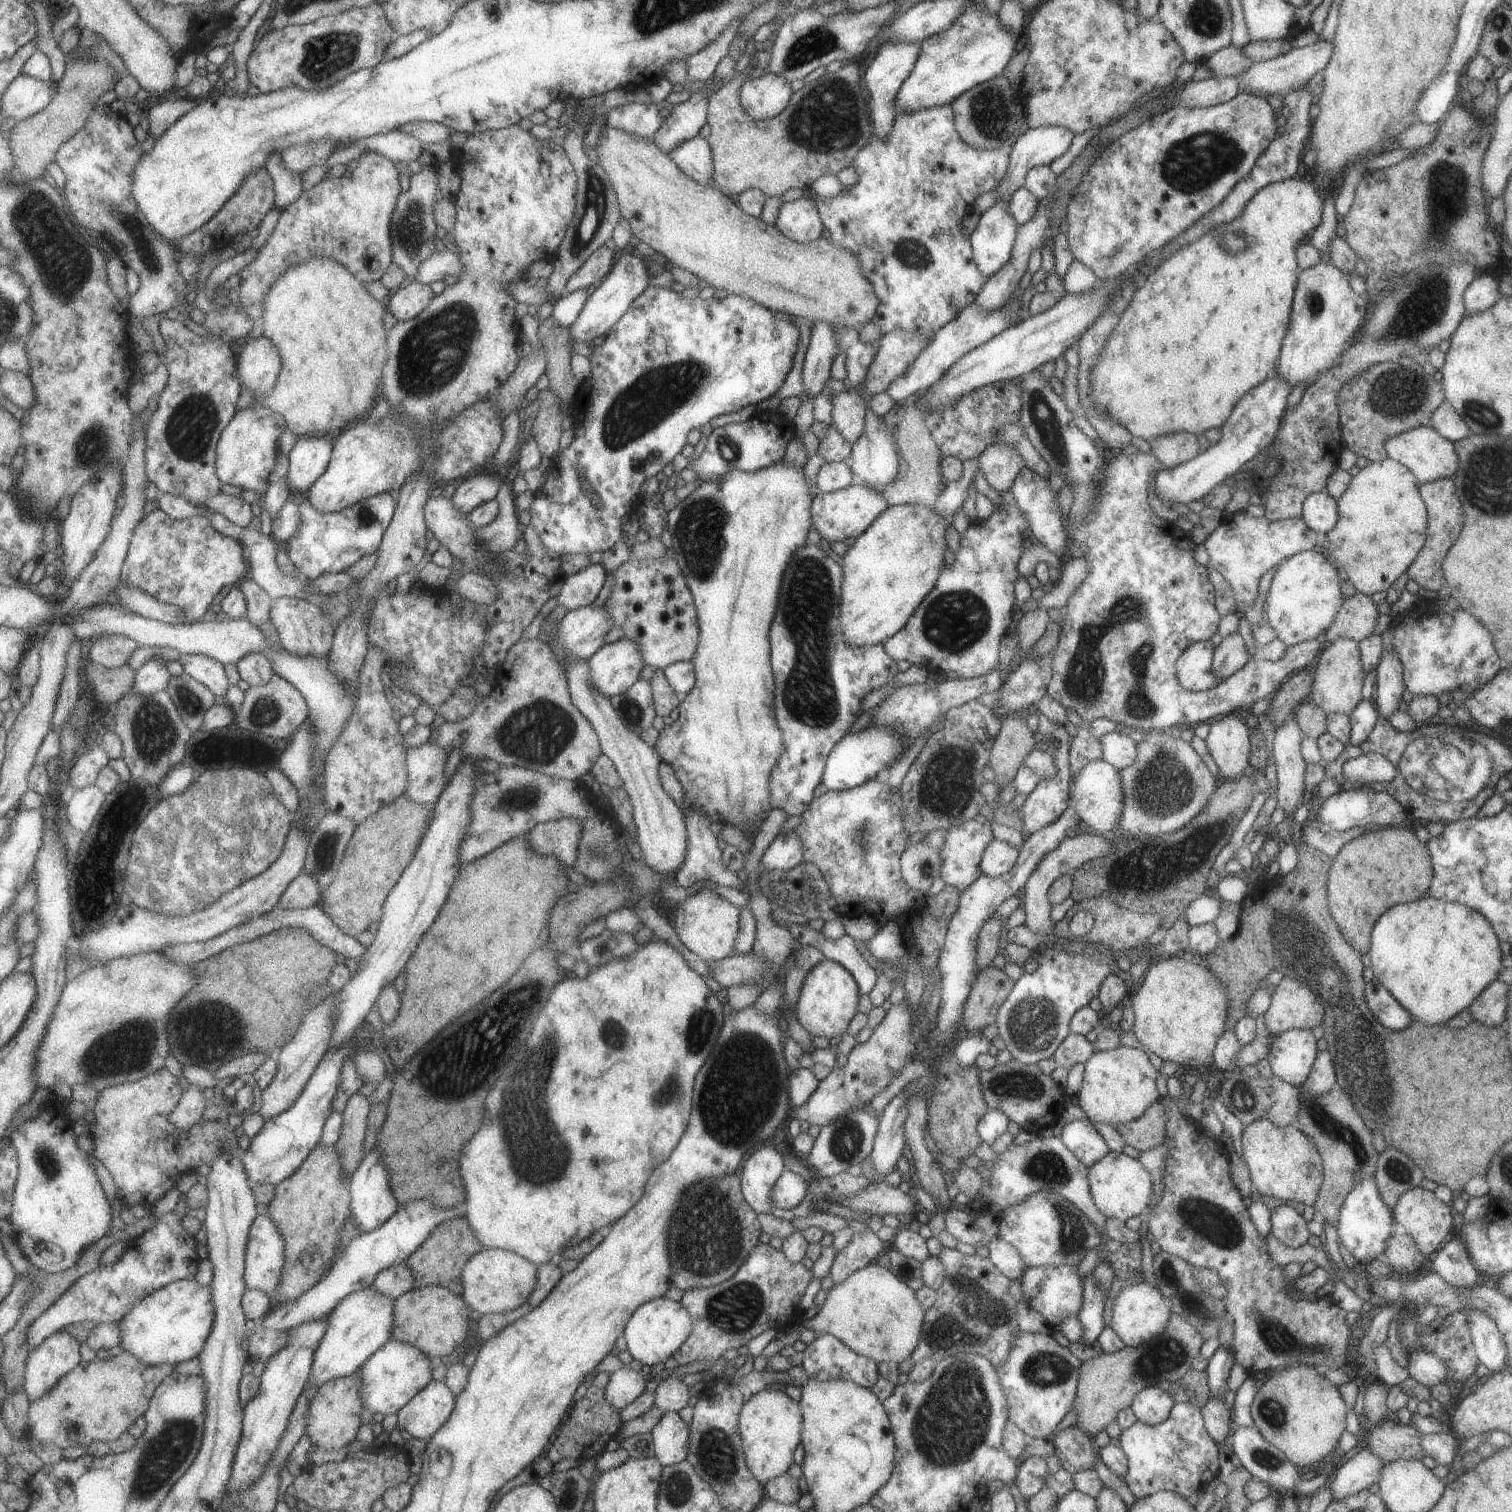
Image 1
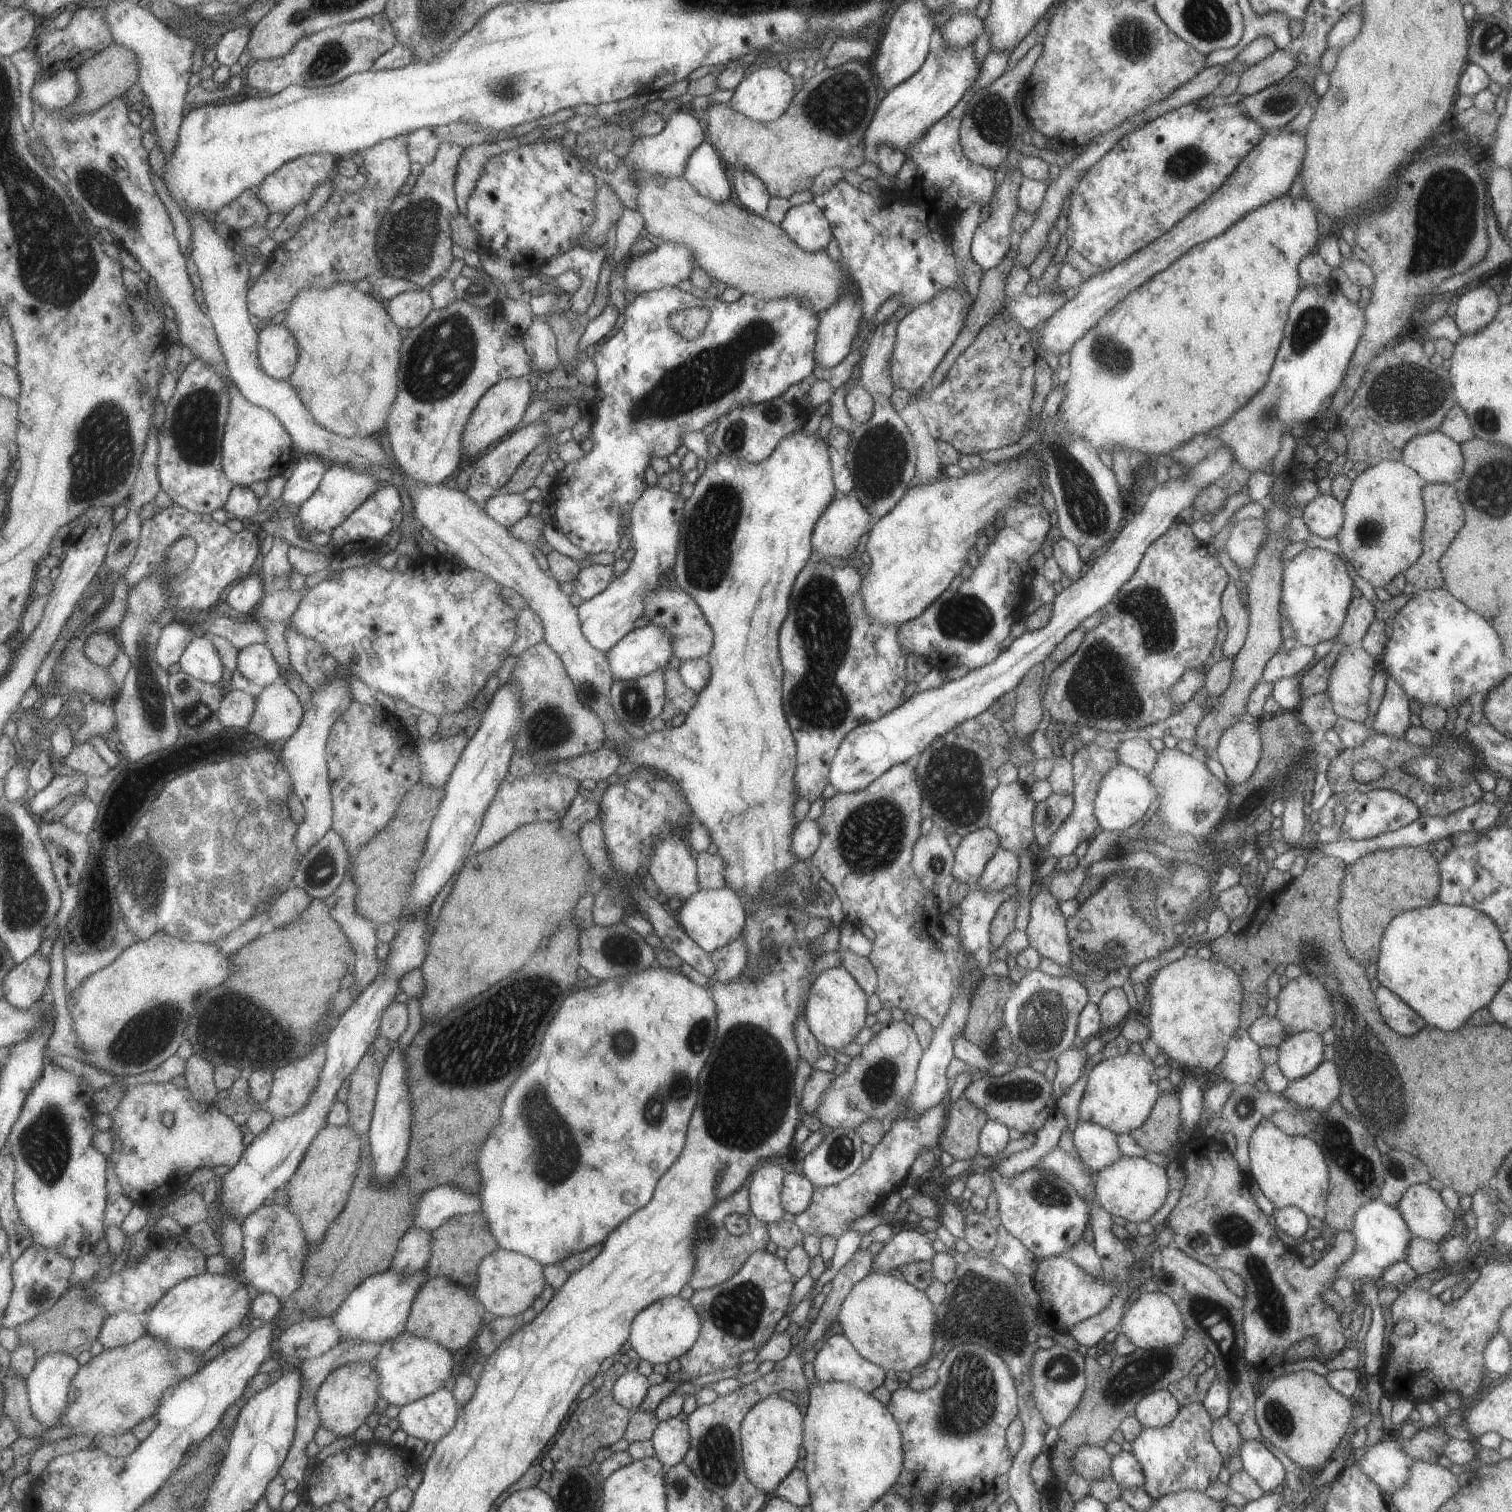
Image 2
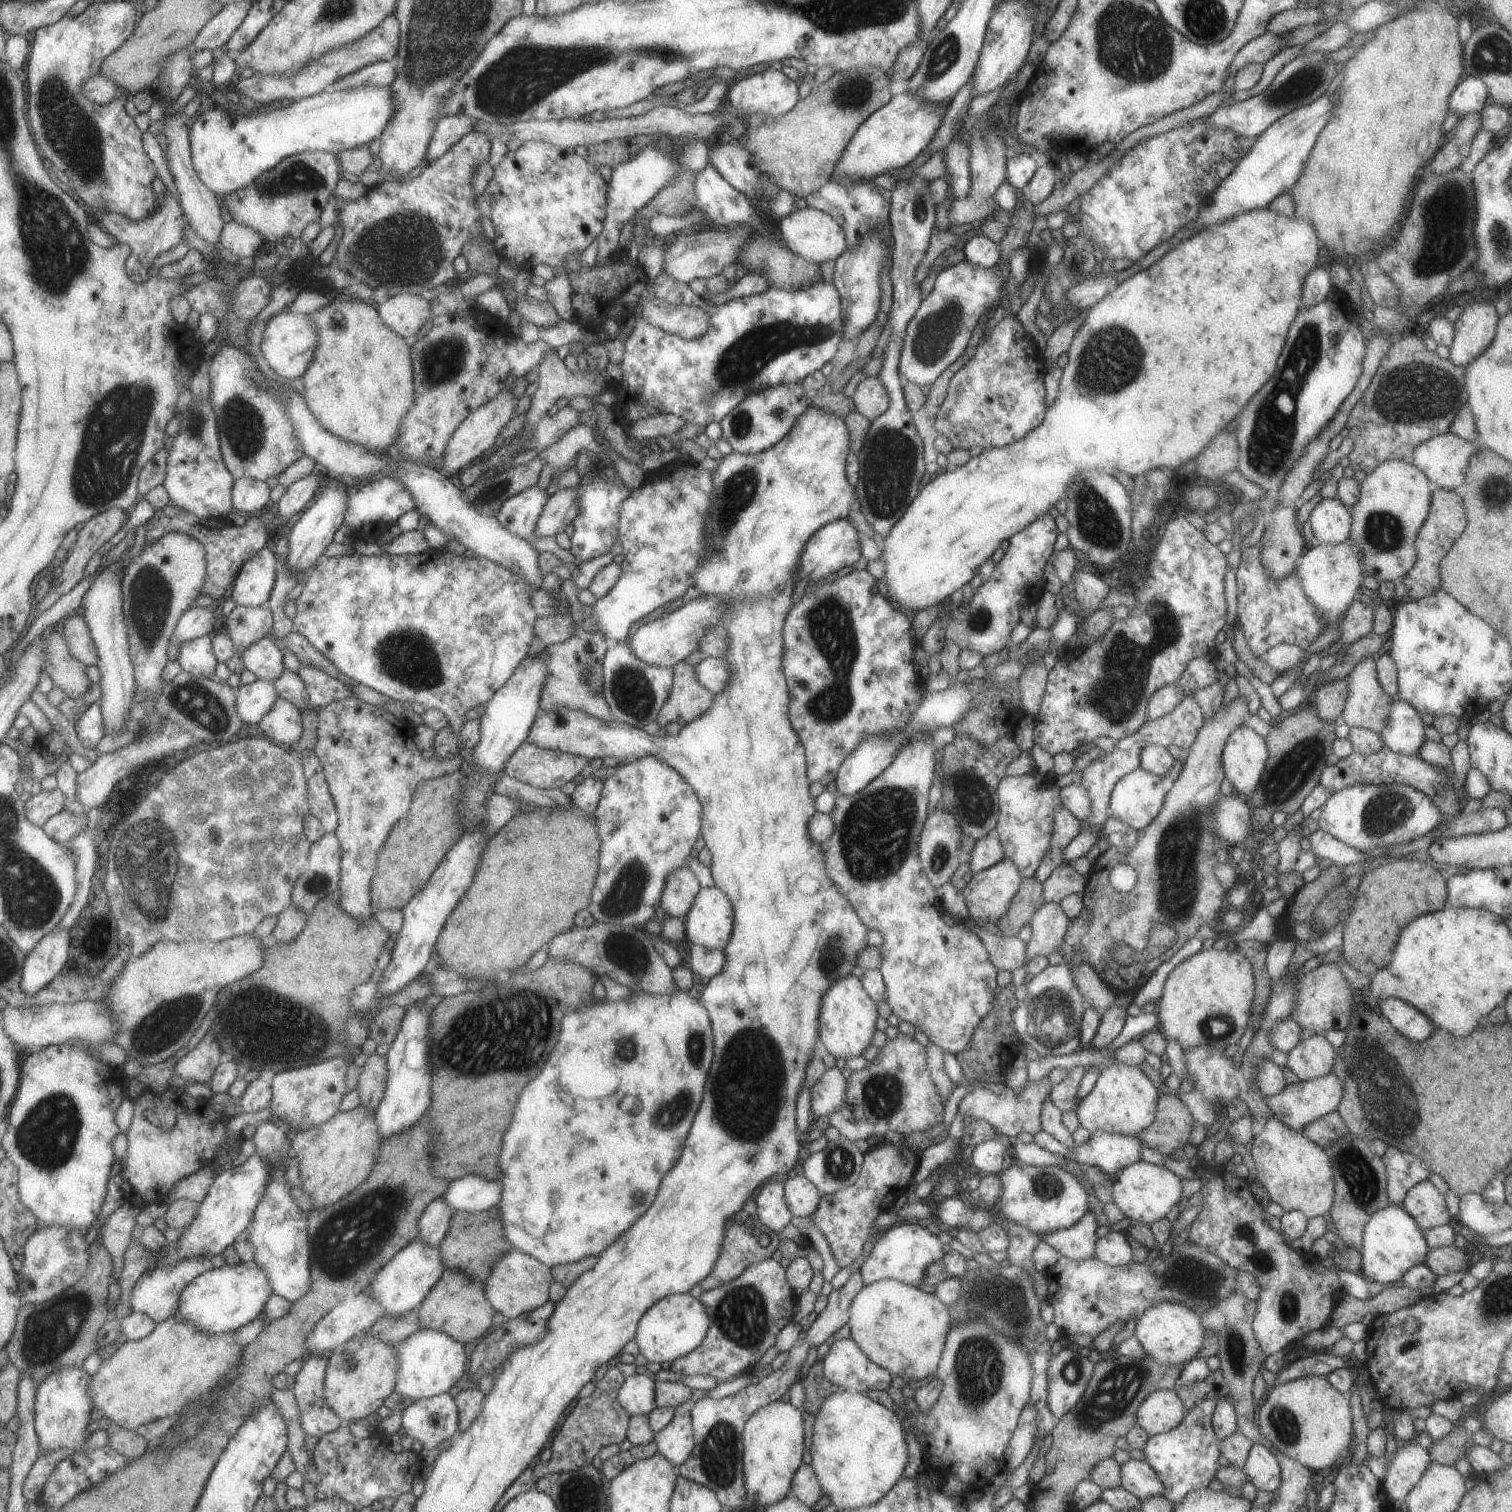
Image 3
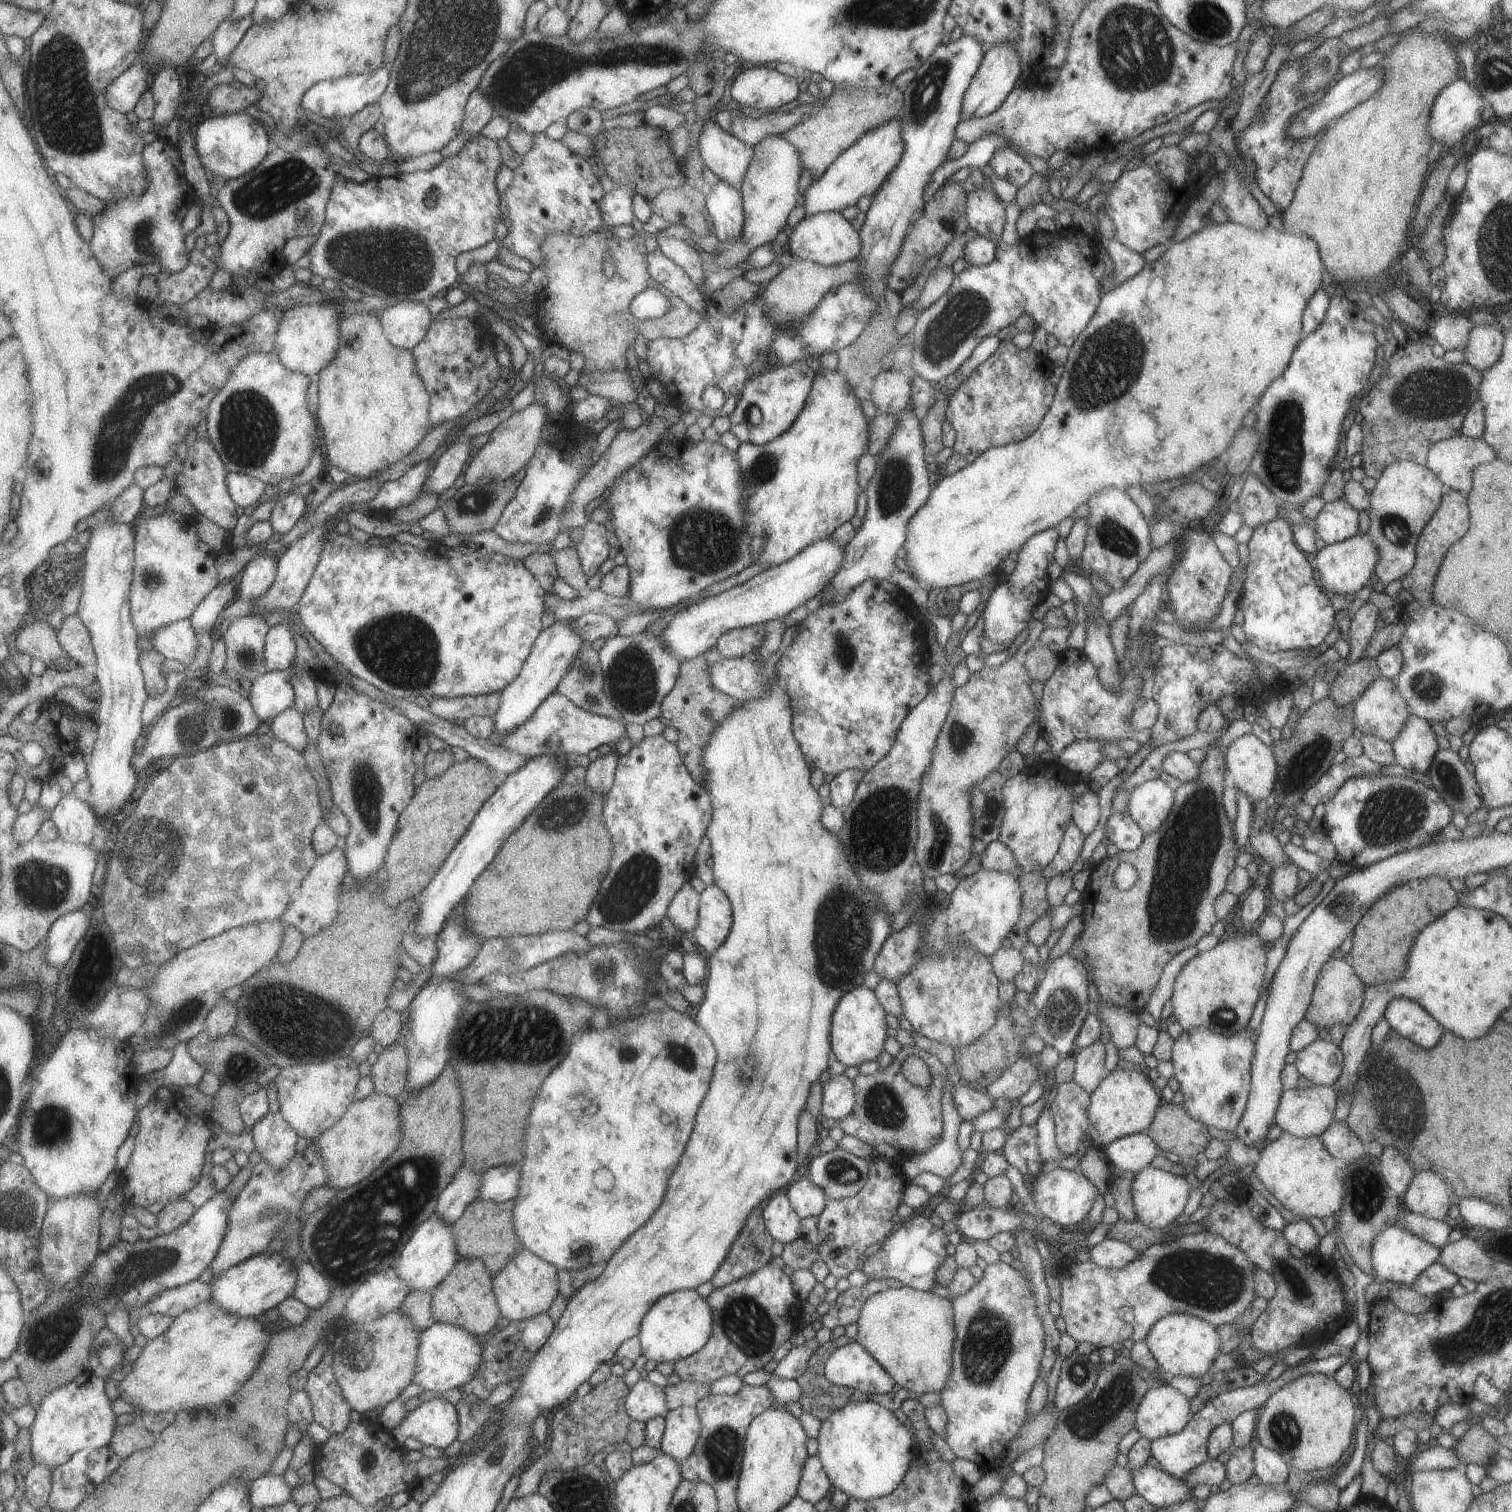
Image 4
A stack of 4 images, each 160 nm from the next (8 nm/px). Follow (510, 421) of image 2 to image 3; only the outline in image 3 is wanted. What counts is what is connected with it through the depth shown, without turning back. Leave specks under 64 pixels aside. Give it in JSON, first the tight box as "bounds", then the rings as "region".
{"bounds":[440,378,517,477],"region":[[[512,378],[506,380],[504,388],[496,394],[495,398],[492,398],[489,402],[483,404],[481,408],[472,412],[459,425],[455,434],[451,437],[442,460],[442,465],[440,466],[441,472],[446,474],[447,477],[453,476],[453,474],[458,474],[459,476],[479,456],[483,456],[483,452],[489,450],[489,447],[495,442],[501,427],[512,417],[517,400],[513,398],[513,394],[508,390],[511,380]]]}

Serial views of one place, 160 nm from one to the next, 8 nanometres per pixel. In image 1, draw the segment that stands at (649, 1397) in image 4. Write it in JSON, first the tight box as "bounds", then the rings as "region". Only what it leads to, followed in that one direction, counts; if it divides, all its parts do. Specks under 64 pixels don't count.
{"bounds":[604,1365,644,1409],"region":[[[629,1365],[611,1373],[604,1390],[605,1400],[616,1409],[627,1406],[644,1391],[643,1377],[640,1370],[633,1370]]]}

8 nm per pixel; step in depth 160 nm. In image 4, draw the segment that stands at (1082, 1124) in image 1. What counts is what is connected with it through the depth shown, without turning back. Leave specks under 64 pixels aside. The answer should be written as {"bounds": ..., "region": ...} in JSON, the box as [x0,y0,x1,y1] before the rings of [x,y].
{"bounds":[1101,1132,1160,1173],"region":[[[1146,1132],[1122,1136],[1121,1138],[1112,1140],[1109,1144],[1103,1146],[1101,1150],[1106,1154],[1105,1158],[1108,1165],[1115,1165],[1119,1170],[1132,1173],[1145,1168],[1155,1158],[1155,1155],[1160,1152],[1155,1141]]]}

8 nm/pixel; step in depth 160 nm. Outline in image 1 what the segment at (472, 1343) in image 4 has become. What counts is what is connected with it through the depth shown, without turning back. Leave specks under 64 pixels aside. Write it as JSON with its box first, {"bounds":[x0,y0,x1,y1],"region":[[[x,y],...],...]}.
{"bounds":[359,1338,433,1416],"region":[[[393,1338],[379,1349],[359,1373],[365,1407],[383,1416],[398,1413],[433,1380],[433,1364],[418,1346]]]}

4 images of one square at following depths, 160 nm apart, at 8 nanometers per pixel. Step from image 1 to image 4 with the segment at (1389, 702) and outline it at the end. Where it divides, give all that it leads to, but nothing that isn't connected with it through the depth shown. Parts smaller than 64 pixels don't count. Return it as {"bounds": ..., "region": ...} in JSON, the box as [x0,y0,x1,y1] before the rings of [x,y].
{"bounds":[1391,714,1439,774],"region":[[[1410,714],[1391,742],[1395,762],[1407,772],[1427,774],[1439,750],[1436,738],[1426,720]]]}

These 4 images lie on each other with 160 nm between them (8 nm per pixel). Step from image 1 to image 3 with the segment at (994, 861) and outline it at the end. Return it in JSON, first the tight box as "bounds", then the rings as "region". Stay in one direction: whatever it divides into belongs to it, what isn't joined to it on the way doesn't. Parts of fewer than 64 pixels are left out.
{"bounds":[960,858,1021,924],"region":[[[1005,858],[989,868],[974,872],[960,890],[970,921],[995,924],[1008,911],[1021,877],[1017,867]]]}

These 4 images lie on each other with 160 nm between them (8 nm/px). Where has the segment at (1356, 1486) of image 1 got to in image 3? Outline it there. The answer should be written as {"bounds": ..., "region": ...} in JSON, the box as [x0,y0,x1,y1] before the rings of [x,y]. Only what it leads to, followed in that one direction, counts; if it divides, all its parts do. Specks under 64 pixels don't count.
{"bounds":[1381,1442,1433,1503],"region":[[[1409,1442],[1406,1444],[1398,1443],[1398,1448],[1395,1452],[1394,1458],[1387,1464],[1383,1460],[1386,1467],[1386,1474],[1384,1480],[1381,1481],[1382,1487],[1391,1501],[1402,1503],[1406,1494],[1417,1484],[1417,1481],[1422,1477],[1423,1472],[1433,1462],[1429,1451],[1422,1448],[1416,1442]]]}

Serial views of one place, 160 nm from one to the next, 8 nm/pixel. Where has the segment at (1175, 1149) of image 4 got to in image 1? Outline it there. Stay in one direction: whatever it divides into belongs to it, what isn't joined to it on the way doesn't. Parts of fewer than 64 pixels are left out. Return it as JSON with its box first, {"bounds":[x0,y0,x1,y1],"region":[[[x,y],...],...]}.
{"bounds":[1114,1099,1166,1151],"region":[[[1159,1099],[1152,1102],[1139,1118],[1114,1127],[1124,1144],[1144,1151],[1164,1142],[1166,1118],[1166,1110]]]}

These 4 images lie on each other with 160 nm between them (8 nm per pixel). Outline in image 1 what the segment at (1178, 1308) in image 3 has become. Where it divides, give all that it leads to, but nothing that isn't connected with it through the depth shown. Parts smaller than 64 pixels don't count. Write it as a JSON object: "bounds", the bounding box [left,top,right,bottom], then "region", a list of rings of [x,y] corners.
{"bounds":[1106,1283,1171,1347],"region":[[[1149,1283],[1122,1287],[1106,1311],[1111,1317],[1110,1329],[1119,1336],[1125,1346],[1138,1347],[1164,1331],[1171,1314],[1169,1304],[1167,1298]]]}

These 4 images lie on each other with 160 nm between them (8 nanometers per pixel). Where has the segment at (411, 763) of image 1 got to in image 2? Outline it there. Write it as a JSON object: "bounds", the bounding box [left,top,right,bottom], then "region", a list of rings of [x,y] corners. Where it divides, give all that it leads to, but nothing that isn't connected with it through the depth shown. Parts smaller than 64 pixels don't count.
{"bounds":[416,730,469,788],"region":[[[463,730],[456,736],[441,738],[436,742],[419,736],[416,750],[423,766],[421,780],[435,788],[446,788],[469,742],[467,732]]]}

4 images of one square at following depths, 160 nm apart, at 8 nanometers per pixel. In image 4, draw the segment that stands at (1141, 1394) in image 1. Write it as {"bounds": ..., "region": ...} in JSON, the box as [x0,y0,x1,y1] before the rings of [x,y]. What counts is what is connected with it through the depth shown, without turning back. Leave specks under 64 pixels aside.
{"bounds":[1134,1385,1191,1441],"region":[[[1171,1385],[1151,1388],[1137,1405],[1134,1428],[1148,1441],[1174,1435],[1191,1418],[1189,1401]]]}

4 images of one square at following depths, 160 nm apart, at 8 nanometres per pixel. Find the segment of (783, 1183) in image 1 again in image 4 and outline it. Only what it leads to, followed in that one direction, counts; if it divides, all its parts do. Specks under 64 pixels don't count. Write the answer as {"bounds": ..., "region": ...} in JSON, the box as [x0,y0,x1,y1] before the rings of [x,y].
{"bounds":[785,1177,827,1219],"region":[[[796,1177],[785,1191],[791,1208],[800,1219],[818,1217],[827,1201],[825,1193],[807,1177],[802,1179]]]}

